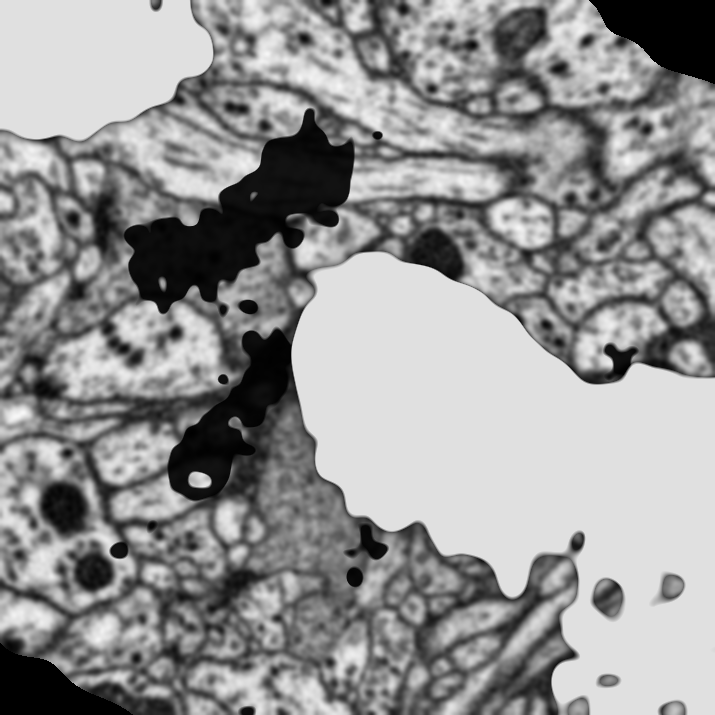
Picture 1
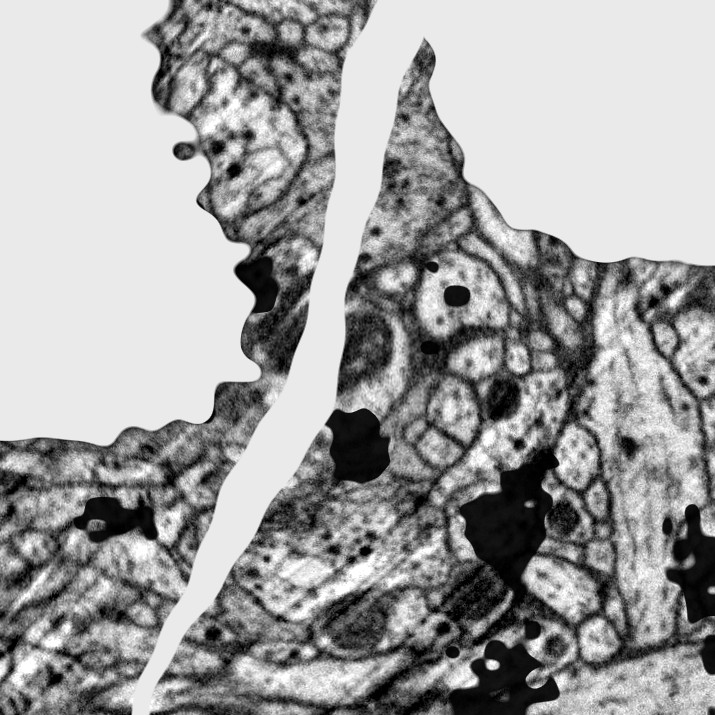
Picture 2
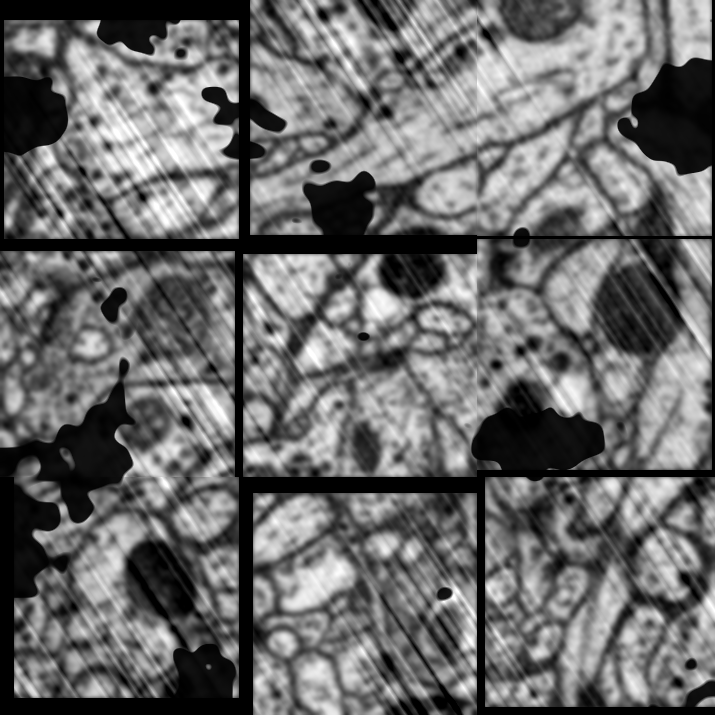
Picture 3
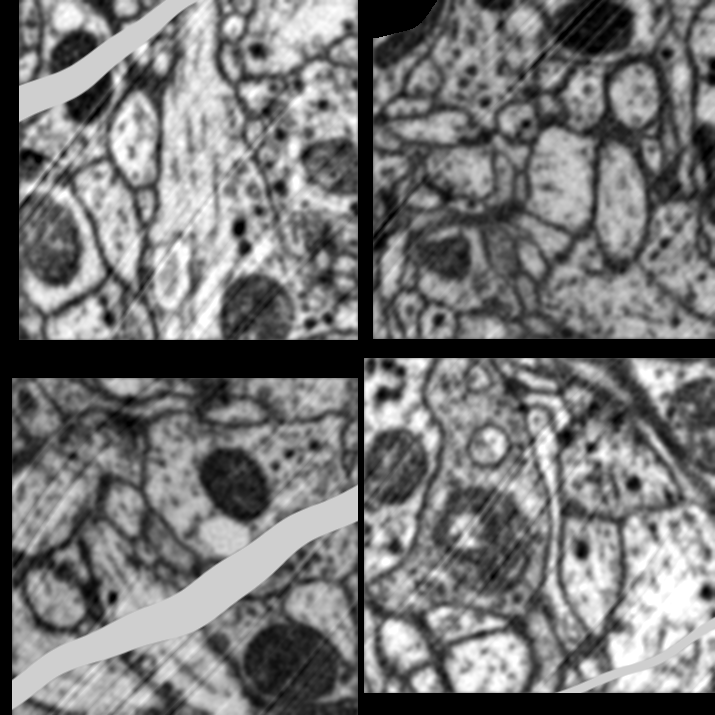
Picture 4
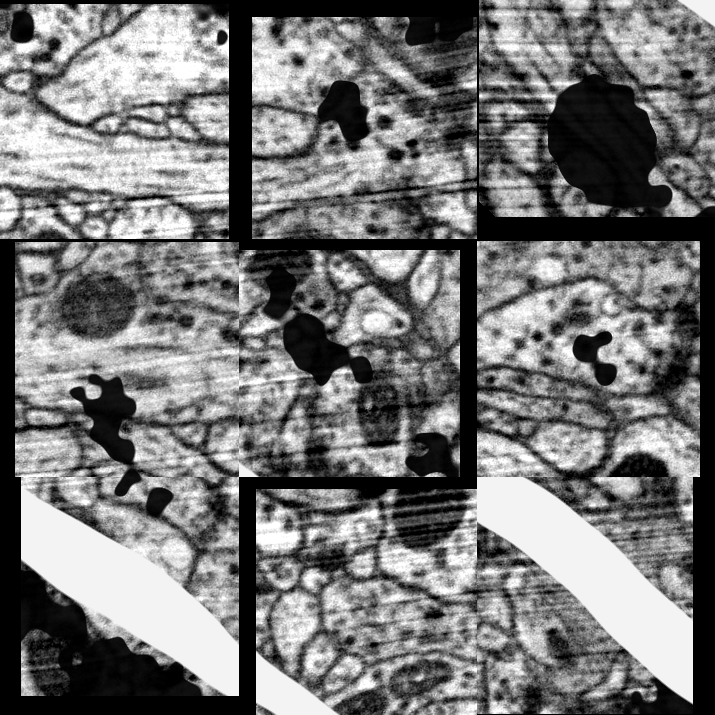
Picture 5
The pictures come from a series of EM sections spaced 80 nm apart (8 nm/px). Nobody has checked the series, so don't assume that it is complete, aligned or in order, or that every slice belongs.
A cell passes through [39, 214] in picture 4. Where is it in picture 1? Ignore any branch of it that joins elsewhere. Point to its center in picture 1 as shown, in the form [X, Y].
[573, 297]

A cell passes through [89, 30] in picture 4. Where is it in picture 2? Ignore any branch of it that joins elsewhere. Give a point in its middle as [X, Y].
[519, 425]

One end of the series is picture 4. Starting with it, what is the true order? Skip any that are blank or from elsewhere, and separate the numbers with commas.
4, 3, 5, 1, 2

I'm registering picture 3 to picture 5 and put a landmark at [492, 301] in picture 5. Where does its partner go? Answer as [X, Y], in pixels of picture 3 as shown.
[218, 377]

